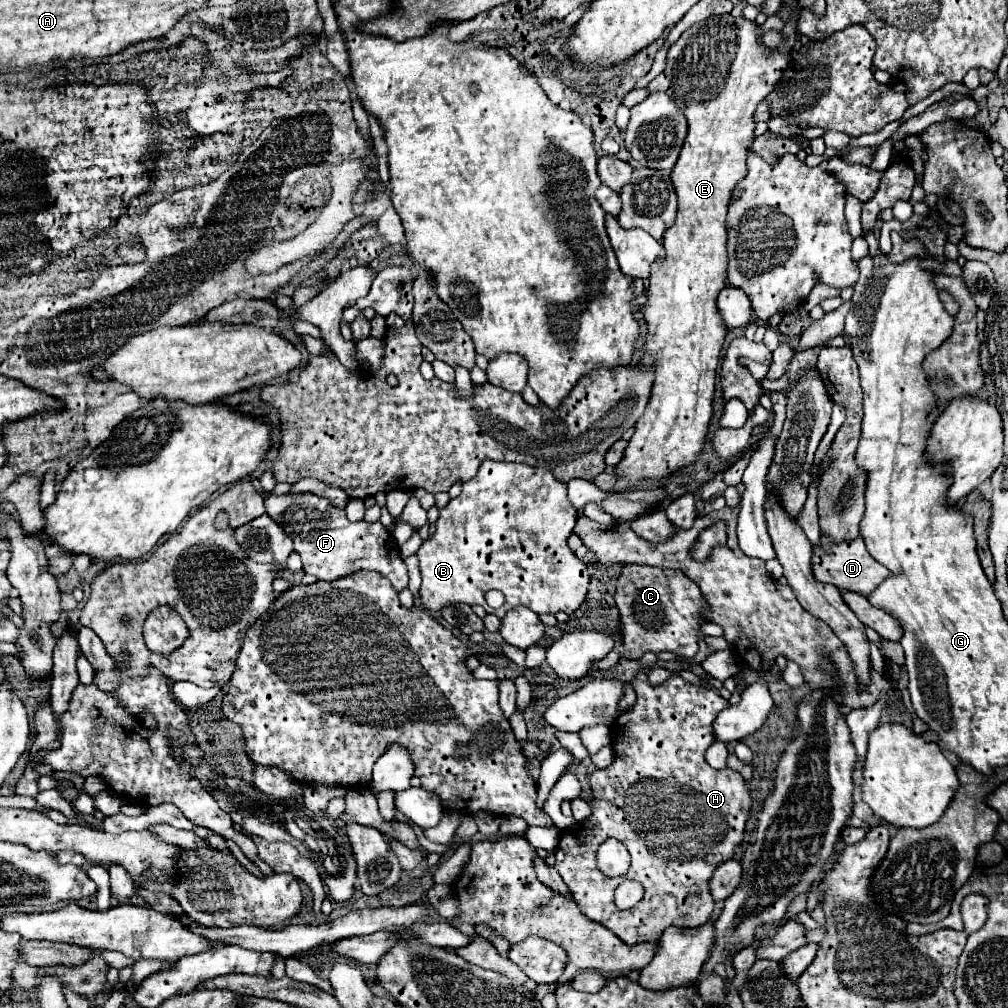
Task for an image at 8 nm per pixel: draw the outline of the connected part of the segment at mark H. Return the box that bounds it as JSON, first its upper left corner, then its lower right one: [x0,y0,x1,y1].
[555,673,751,945]

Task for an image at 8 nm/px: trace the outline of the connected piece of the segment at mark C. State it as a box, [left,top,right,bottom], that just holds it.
[615,565,707,659]

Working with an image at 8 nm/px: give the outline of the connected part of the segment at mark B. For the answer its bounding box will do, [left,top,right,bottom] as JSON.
[417,459,589,617]

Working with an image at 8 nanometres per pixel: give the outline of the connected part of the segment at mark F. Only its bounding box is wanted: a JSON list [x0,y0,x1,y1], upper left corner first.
[265,493,409,591]

